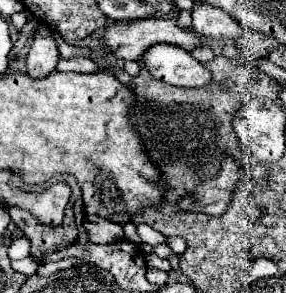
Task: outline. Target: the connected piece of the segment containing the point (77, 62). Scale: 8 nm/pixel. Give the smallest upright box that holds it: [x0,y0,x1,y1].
[57,57,99,73]

